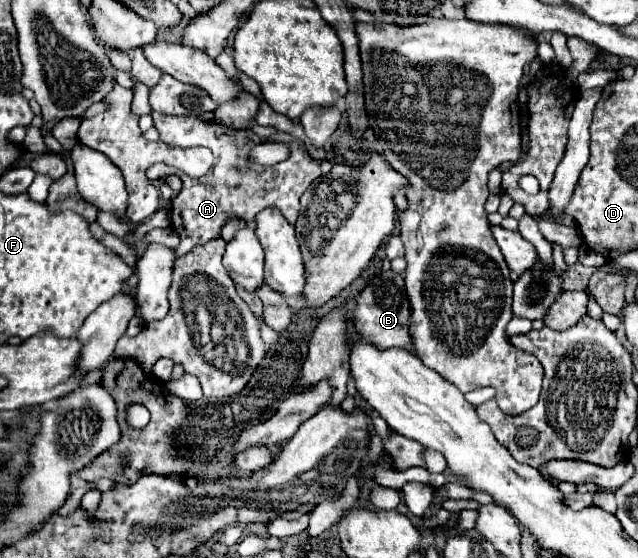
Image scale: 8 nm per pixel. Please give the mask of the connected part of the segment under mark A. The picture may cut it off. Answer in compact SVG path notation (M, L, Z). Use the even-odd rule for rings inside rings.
M152 113L154 127L160 131L160 139L172 147L192 147L192 145L204 145L212 149L214 153L214 167L200 179L190 179L186 173L168 167L166 163L152 165L148 169L150 175L158 173L172 173L182 179L182 191L170 201L170 217L172 217L172 229L180 237L180 245L174 249L176 257L182 257L188 253L194 245L206 243L214 237L220 237L222 227L230 219L242 219L242 221L254 221L256 215L266 207L276 207L280 213L290 221L296 223L298 209L300 209L300 197L310 187L314 179L322 175L320 165L304 155L304 151L298 147L298 141L294 139L294 145L290 145L290 155L282 163L276 163L272 167L258 165L250 161L250 151L256 143L260 143L260 137L254 135L248 129L230 129L226 125L220 125L216 121L200 121L198 117L172 117L162 113Z

